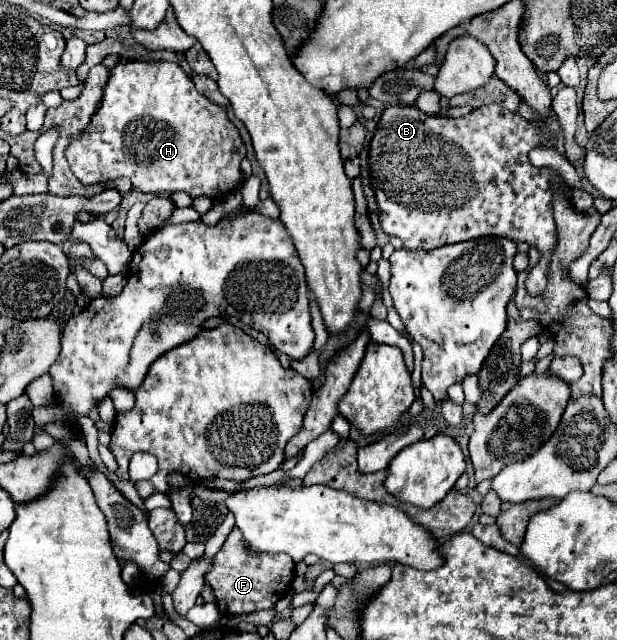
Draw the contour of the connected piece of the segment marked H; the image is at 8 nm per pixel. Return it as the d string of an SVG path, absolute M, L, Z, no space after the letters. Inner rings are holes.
M119 62L107 80L101 104L83 134L69 138L65 158L81 184L99 184L105 180L129 178L135 188L151 194L187 192L189 196L207 196L211 200L227 198L241 186L241 160L245 146L237 126L227 118L225 108L209 102L197 92L191 78L177 62Z

